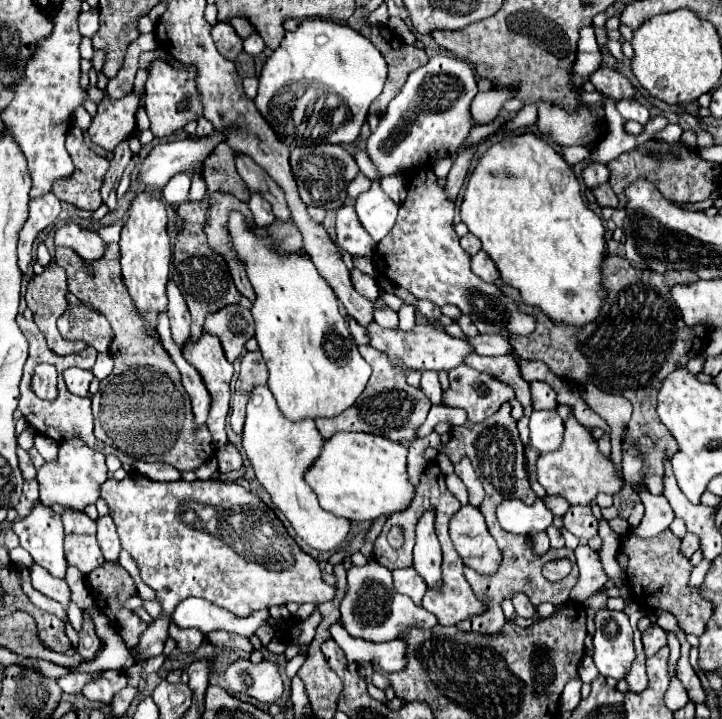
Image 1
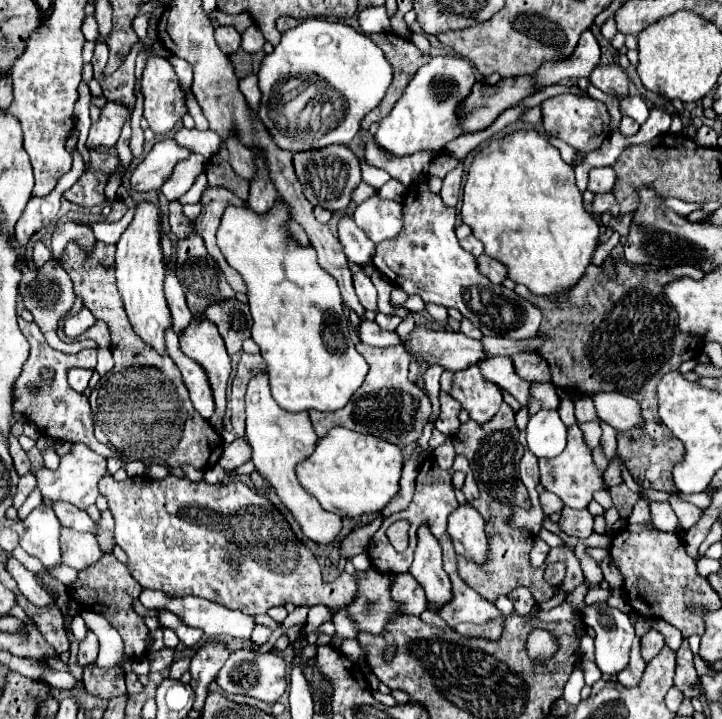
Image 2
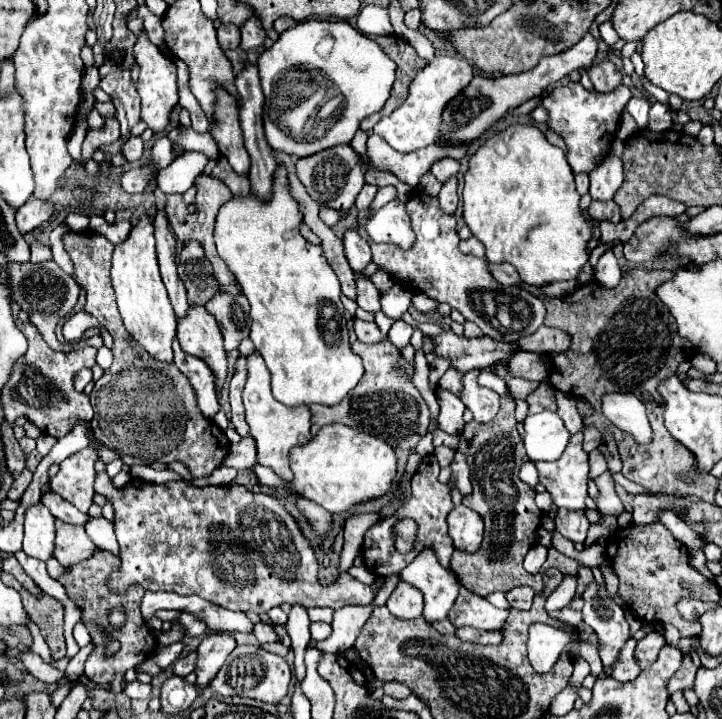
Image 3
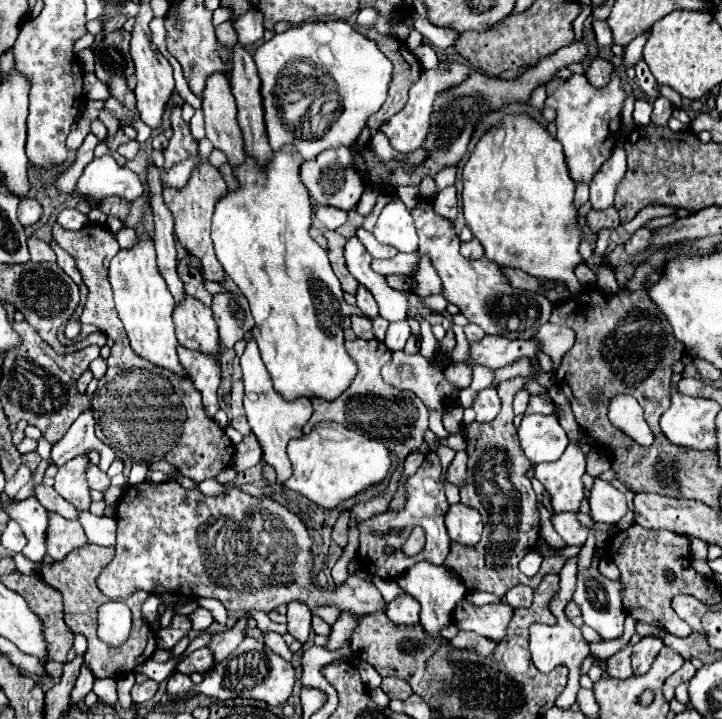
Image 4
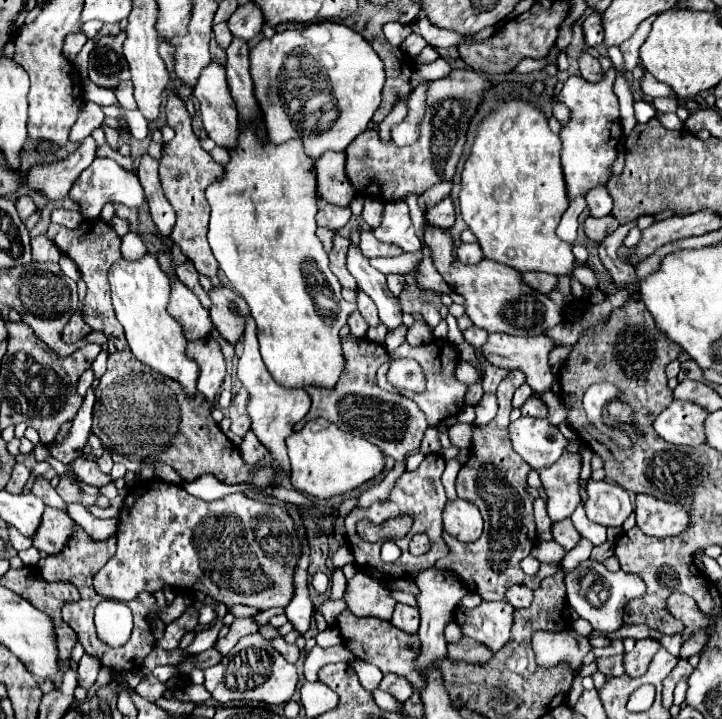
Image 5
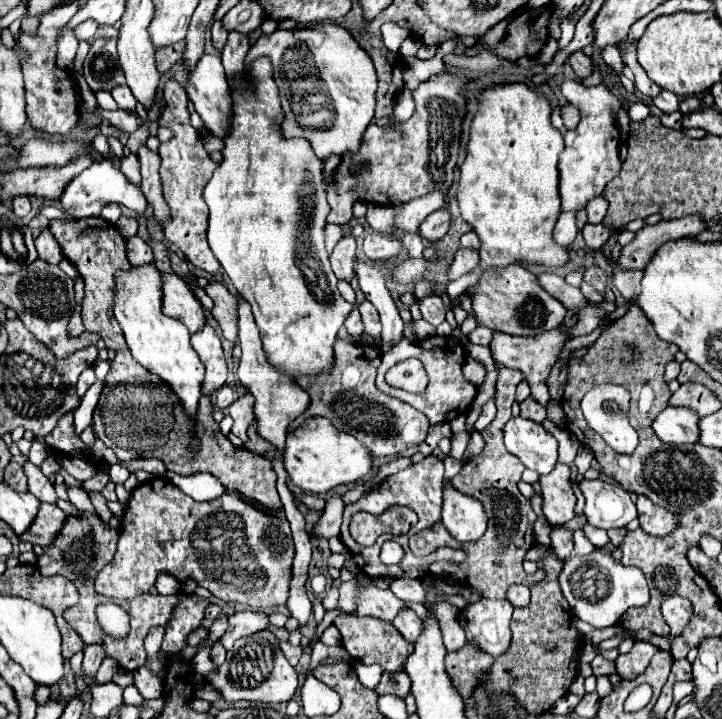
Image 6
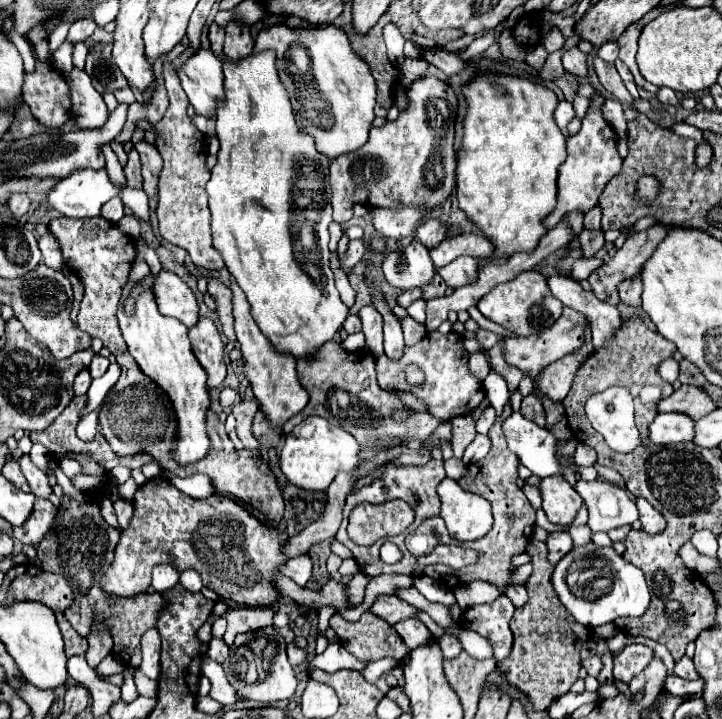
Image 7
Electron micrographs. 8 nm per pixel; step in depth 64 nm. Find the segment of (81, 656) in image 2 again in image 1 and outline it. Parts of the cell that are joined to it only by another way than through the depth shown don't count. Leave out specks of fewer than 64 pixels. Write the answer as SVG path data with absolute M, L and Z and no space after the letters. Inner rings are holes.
M84 614L84 622L82 622L82 630L78 632L80 636L80 642L78 642L78 648L76 652L82 654L86 660L94 658L98 648L100 648L100 638L96 636L96 628L94 628L94 622L88 614Z

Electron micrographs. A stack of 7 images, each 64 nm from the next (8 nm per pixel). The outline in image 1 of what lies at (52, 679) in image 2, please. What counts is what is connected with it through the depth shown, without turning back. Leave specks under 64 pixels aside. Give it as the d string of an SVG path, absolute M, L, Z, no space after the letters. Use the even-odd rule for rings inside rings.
M74 672L70 676L64 676L64 678L58 678L58 684L64 692L68 694L78 694L82 692L84 684L92 682L92 680L98 680L102 676L102 672L90 672L90 674L80 674L80 672Z

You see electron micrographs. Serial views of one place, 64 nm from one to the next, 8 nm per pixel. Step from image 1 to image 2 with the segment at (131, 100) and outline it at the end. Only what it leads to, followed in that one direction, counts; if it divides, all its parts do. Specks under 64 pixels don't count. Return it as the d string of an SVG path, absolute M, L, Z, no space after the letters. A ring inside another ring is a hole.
M108 102L100 112L100 120L92 122L92 126L90 126L88 148L94 148L94 146L112 148L120 138L120 130L122 130L124 122L128 122L128 120L130 120L130 110L126 106Z

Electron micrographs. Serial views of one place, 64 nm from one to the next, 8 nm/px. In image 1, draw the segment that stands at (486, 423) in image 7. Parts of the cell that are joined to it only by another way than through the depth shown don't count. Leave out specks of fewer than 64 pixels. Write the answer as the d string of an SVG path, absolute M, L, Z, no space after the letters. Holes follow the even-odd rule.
M460 364L448 372L450 388L442 392L444 406L466 410L468 420L482 422L492 416L504 402L514 398L514 390L490 374Z

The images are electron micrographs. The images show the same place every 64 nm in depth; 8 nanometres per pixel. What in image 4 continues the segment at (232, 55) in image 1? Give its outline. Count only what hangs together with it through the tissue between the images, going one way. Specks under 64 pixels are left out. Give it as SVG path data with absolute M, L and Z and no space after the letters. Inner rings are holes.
M230 20L224 22L224 24L220 24L220 26L216 26L216 38L226 48L234 48L238 44L238 34L232 28L232 22Z

